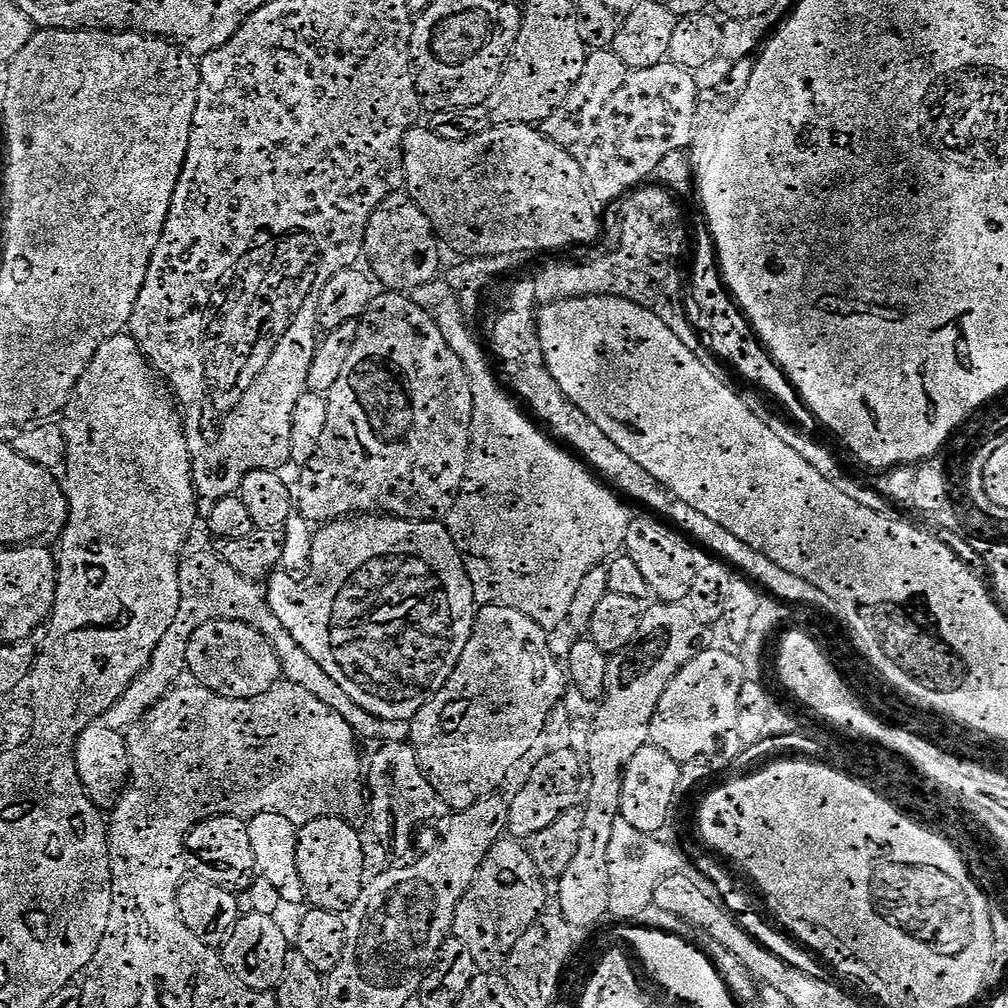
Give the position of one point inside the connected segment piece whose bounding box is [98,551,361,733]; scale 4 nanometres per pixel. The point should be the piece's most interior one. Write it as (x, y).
(210, 589)

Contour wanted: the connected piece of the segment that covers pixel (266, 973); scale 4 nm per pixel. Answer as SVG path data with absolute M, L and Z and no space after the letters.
M254 911L241 915L232 927L228 939L222 945L224 964L232 976L241 984L255 992L276 990L287 970L290 951L290 936L280 929L276 916L263 916Z

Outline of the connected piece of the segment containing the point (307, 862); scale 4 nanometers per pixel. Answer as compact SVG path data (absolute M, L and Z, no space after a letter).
M339 816L318 818L304 825L298 832L298 874L302 874L302 886L307 903L314 908L331 912L347 913L352 904L366 890L364 876L364 844L360 841L361 833Z

